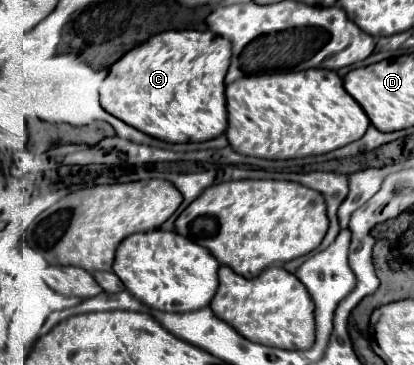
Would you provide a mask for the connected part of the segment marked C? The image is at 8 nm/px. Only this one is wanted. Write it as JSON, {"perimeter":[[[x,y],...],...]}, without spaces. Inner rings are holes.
{"perimeter":[[[169,30],[151,36],[147,42],[135,46],[121,56],[111,68],[99,88],[101,106],[115,118],[135,126],[137,130],[165,140],[165,142],[199,142],[221,136],[227,128],[225,110],[225,74],[231,58],[231,42],[211,32]]]}

